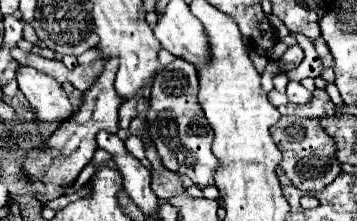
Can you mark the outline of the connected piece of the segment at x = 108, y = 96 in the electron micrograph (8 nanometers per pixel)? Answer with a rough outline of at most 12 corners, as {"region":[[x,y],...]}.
{"region":[[116,60],[76,116],[24,162],[38,202],[88,164],[100,130],[118,130]]}

